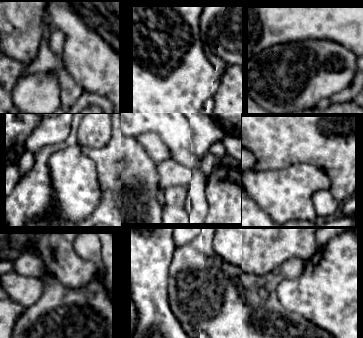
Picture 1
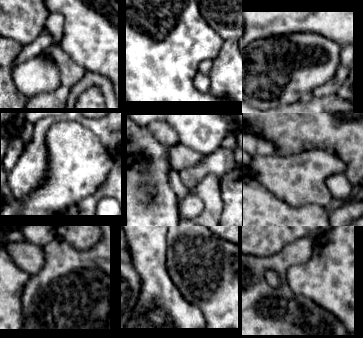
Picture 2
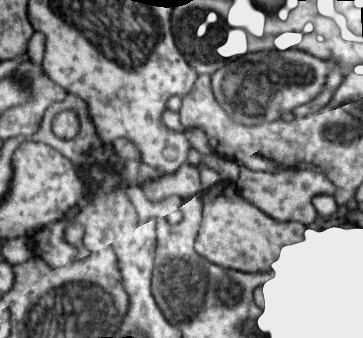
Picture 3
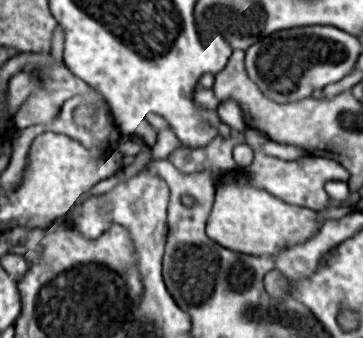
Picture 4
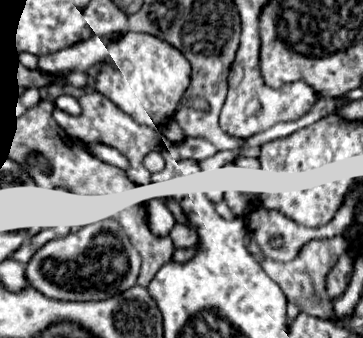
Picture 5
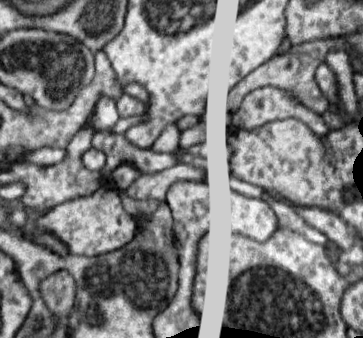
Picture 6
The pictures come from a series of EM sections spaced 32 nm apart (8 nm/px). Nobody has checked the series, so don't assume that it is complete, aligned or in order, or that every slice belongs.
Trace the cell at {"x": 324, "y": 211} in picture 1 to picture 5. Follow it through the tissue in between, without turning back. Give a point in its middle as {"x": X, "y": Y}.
{"x": 70, "y": 104}

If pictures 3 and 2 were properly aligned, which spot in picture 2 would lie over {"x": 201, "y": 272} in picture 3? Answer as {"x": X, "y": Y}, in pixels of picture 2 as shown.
{"x": 216, "y": 248}

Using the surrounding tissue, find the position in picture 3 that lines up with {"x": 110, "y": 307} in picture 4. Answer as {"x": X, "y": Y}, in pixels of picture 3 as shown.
{"x": 100, "y": 324}

